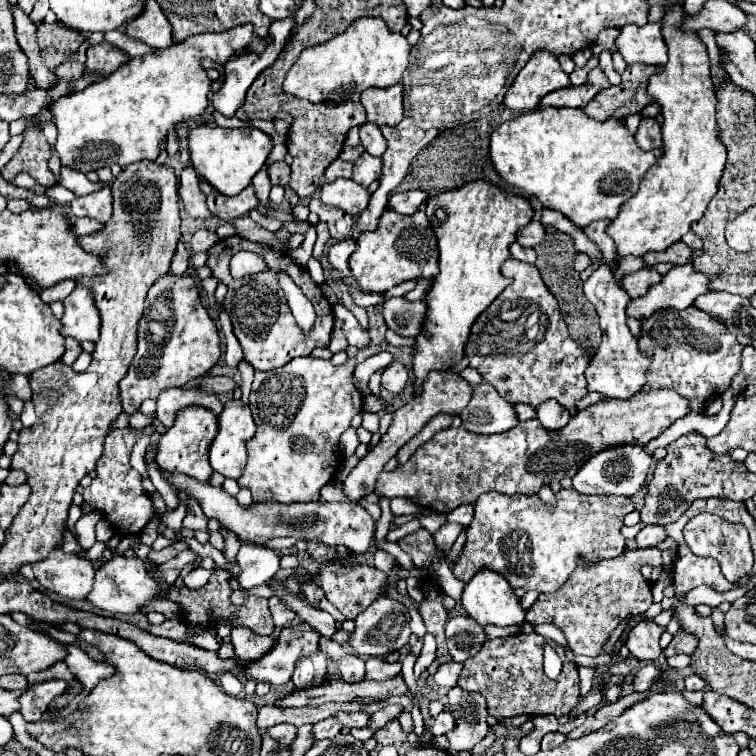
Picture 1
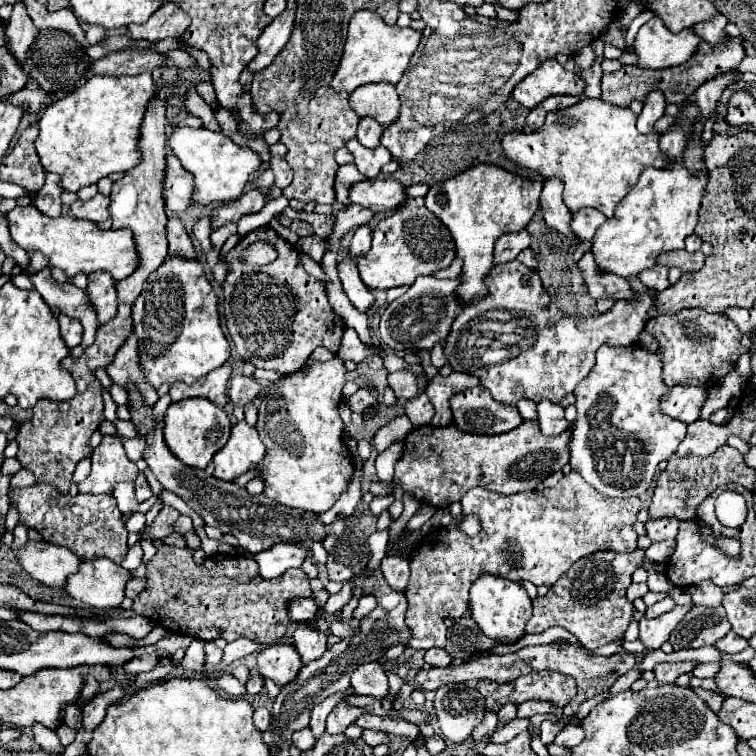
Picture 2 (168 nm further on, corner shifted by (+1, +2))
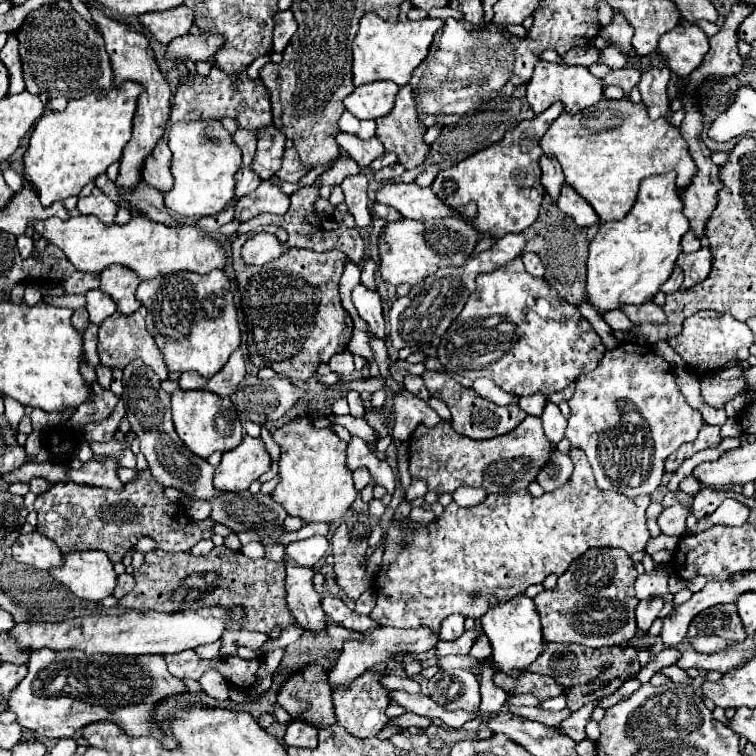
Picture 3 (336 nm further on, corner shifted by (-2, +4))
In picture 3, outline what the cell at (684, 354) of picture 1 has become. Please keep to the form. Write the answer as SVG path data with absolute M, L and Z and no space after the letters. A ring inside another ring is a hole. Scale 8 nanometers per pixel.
M699 311L693 317L687 317L683 321L681 333L669 337L669 345L683 357L683 361L691 369L697 369L699 375L715 373L727 365L745 361L749 357L751 343L753 343L751 329L745 323L733 319L731 315L719 311Z

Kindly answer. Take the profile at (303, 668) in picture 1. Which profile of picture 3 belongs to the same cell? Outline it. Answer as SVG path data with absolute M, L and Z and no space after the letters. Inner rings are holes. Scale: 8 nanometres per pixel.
M285 563L287 567L287 607L293 613L299 627L311 635L319 635L325 625L325 613L321 611L321 597L313 589L313 571L309 567L297 567L295 563Z

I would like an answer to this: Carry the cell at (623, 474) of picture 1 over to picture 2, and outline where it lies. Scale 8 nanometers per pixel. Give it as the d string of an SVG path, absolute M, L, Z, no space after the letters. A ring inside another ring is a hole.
M602 345L596 353L596 365L592 373L588 373L578 387L576 395L576 421L570 437L570 465L578 471L598 493L606 497L638 497L642 495L654 475L660 461L670 459L680 441L686 437L686 423L666 417L660 411L662 397L670 391L670 387L662 381L662 361L648 353L640 345L628 347L608 347Z

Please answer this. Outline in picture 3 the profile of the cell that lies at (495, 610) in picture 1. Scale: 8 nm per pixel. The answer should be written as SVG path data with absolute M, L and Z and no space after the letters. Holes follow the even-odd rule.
M519 593L509 601L489 607L489 611L481 617L481 627L493 645L491 659L501 667L503 673L511 673L513 669L525 669L529 663L533 663L533 659L537 659L537 655L541 655L541 649L545 647L537 607L533 599L525 593Z

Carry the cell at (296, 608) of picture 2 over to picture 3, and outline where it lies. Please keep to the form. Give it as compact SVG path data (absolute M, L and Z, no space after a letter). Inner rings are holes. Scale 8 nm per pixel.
M325 597L321 601L321 607L325 611L325 615L345 627L345 629L351 629L351 631L365 631L369 627L377 627L377 623L373 623L373 619L369 619L367 615L357 615L355 611L351 611L339 597Z

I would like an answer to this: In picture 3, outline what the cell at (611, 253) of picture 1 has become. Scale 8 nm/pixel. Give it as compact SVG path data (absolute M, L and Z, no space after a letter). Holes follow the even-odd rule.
M567 183L561 191L561 199L557 201L557 207L569 215L577 227L593 227L599 223L599 217L595 213L595 209L581 197L577 195Z

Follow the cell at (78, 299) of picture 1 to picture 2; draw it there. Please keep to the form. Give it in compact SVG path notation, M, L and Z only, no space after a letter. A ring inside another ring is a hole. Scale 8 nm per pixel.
M96 271L88 275L86 293L98 313L98 321L106 323L116 313L116 281L106 271Z

